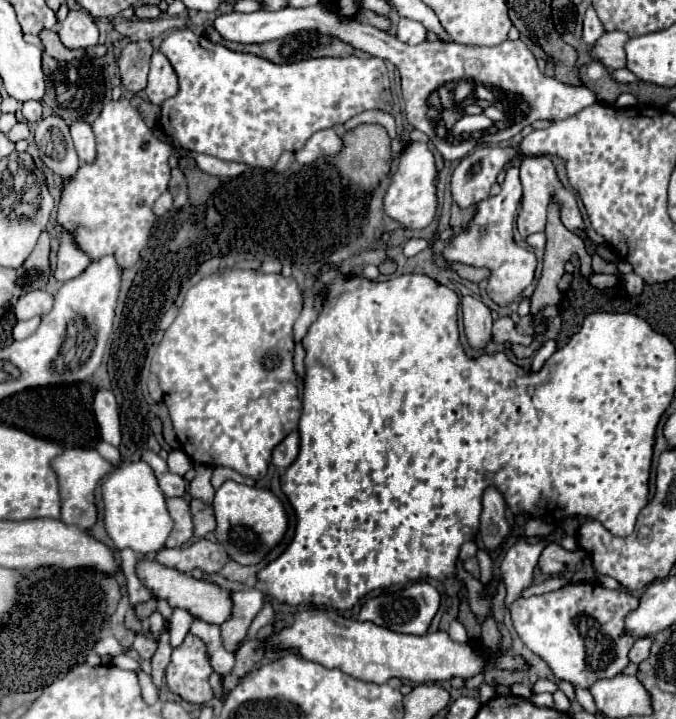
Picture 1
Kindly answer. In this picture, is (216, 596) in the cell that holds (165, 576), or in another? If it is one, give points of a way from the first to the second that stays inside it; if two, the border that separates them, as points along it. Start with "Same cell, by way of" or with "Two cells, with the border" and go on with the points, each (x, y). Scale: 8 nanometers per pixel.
Same cell, by way of (188, 588)

